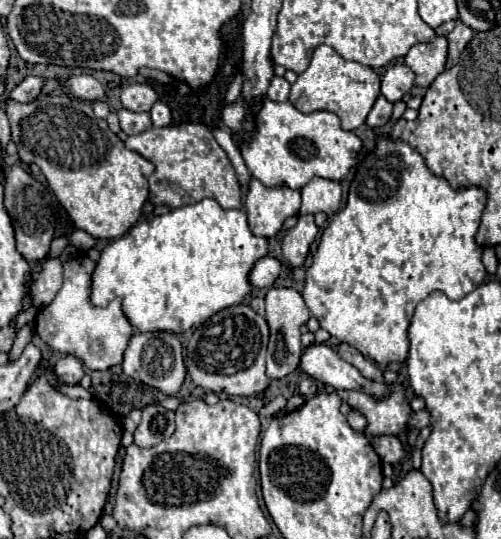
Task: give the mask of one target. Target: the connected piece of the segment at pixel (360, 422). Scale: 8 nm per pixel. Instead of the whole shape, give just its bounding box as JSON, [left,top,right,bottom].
[348,410,366,434]

